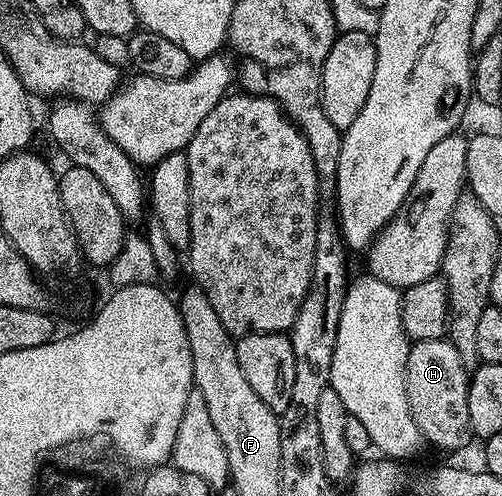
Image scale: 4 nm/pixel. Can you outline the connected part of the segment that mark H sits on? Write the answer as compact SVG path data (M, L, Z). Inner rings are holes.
M449 338L410 343L405 371L407 402L411 406L411 418L415 418L415 426L419 426L426 445L434 444L445 452L457 452L474 439L471 414L467 414L469 377L459 351Z

